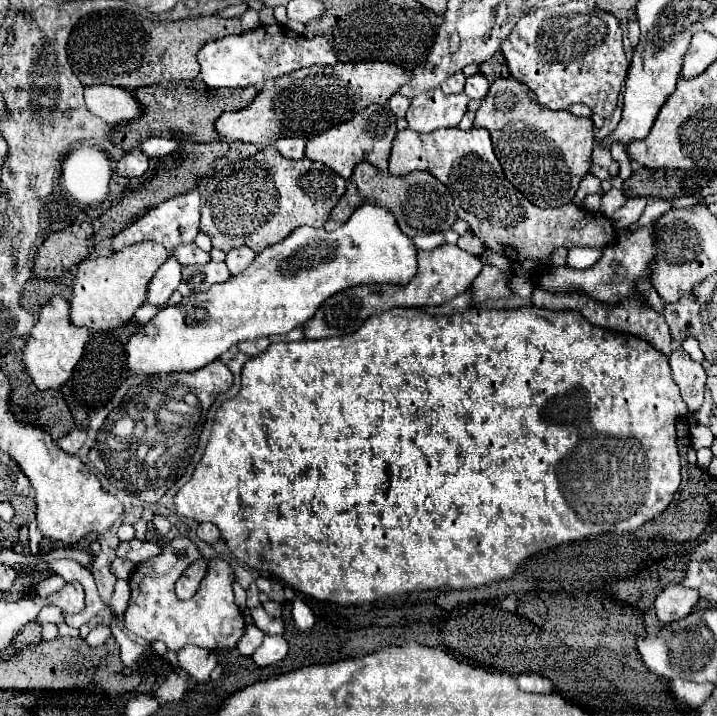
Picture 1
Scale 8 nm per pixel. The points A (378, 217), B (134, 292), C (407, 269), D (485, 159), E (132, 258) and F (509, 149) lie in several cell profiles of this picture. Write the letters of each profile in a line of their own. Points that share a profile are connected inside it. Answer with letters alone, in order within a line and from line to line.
A C
B E
D
F

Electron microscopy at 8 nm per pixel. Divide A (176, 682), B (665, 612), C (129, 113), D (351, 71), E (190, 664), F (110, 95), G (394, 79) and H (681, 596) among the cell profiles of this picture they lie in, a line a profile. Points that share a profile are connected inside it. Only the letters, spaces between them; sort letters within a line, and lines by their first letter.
A
B H
C F
D G
E

